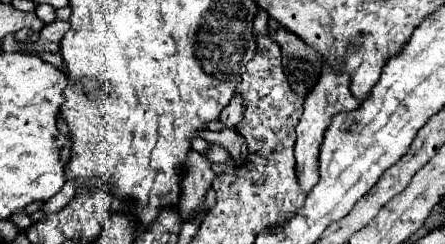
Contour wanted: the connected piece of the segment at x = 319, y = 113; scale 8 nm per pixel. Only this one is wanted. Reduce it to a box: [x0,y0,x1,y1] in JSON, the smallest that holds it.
[295,62,363,192]

